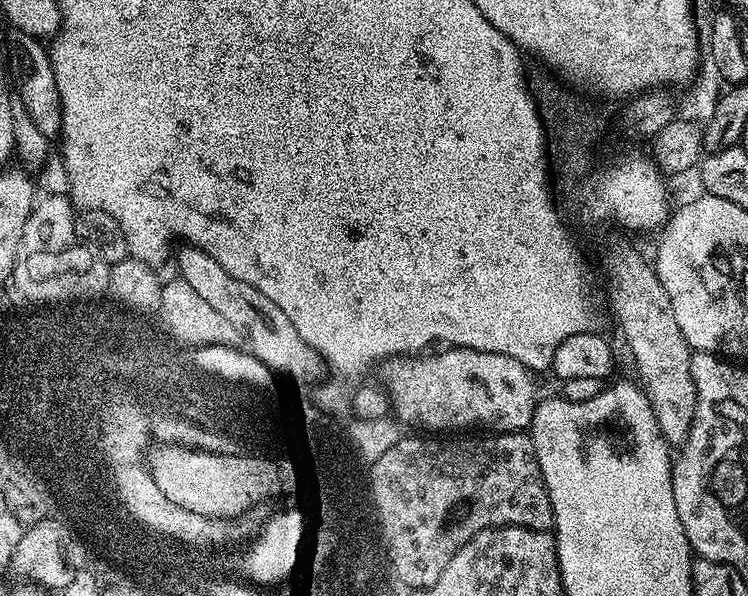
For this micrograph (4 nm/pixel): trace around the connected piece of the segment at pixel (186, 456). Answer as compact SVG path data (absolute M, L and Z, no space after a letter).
M161 443L153 453L156 483L167 500L181 508L206 518L238 517L240 509L247 507L256 496L267 494L277 488L277 479L282 469L264 456L222 455L195 448L185 448L174 443Z

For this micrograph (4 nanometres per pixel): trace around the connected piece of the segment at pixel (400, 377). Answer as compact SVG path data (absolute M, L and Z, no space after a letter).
M448 346L437 356L428 354L389 355L388 384L386 391L394 397L392 412L395 419L404 424L413 424L413 429L427 430L432 434L440 434L443 428L468 428L464 430L487 430L489 433L522 432L531 425L532 416L536 412L538 397L533 373L522 366L514 358L506 354L479 352L473 348Z

